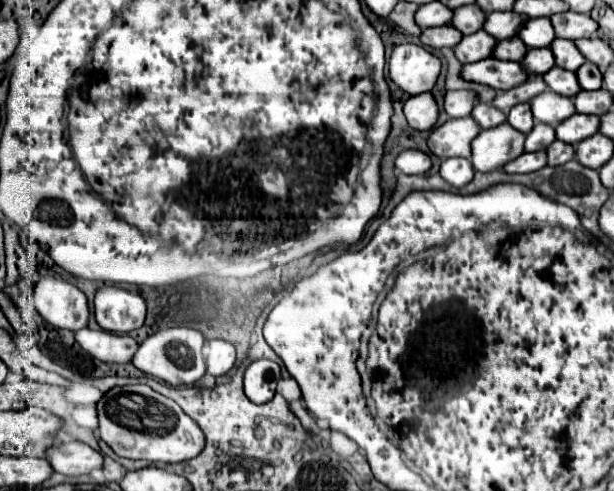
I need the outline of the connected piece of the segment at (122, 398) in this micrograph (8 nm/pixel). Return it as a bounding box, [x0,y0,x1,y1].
[97,385,203,463]

